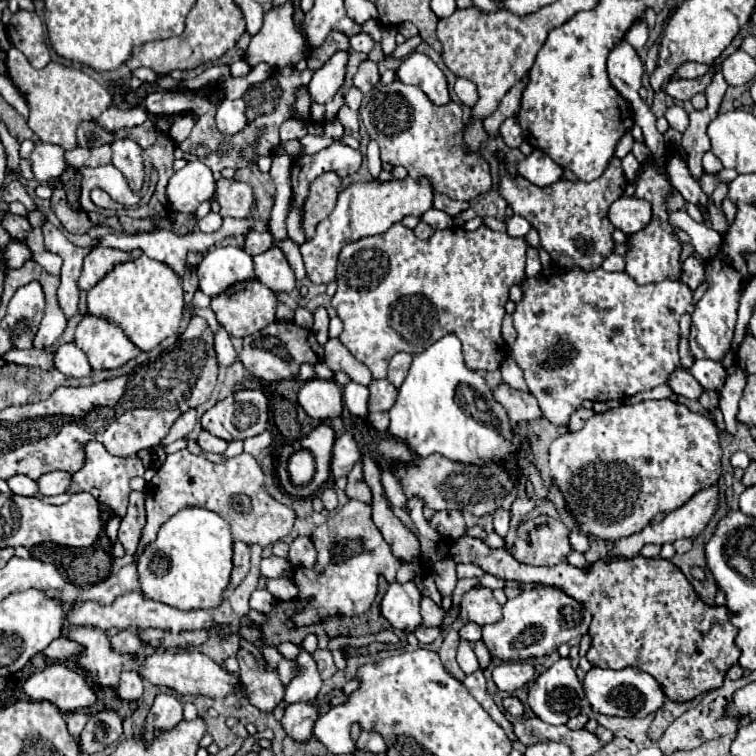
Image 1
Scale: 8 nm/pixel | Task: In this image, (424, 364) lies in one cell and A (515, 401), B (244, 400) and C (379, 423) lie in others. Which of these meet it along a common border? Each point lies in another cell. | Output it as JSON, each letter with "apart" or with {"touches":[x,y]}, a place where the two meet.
{"A":{"touches":[504,408]},"B":"apart","C":{"touches":[389,422]}}

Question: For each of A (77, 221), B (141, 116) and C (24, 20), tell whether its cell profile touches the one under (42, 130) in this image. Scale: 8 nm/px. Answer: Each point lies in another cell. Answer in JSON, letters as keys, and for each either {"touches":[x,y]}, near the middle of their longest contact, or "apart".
{"A":"apart","B":{"touches":[102,111]},"C":{"touches":[27,59]}}

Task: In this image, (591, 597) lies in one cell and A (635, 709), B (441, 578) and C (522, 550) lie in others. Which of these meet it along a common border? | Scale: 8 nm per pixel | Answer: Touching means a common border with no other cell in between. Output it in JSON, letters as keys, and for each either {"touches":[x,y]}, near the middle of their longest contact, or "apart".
{"A":{"touches":[640,670]},"B":{"touches":[453,560]},"C":{"touches":[533,564]}}

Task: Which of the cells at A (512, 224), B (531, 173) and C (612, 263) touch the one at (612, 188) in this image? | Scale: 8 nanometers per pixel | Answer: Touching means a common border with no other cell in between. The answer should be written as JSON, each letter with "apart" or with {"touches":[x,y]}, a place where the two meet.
{"A":{"touches":[524,218]},"B":{"touches":[537,184]},"C":{"touches":[606,256]}}

